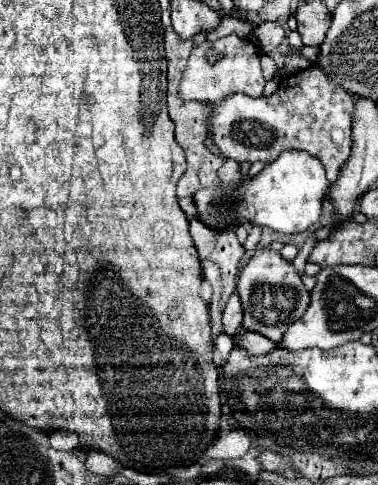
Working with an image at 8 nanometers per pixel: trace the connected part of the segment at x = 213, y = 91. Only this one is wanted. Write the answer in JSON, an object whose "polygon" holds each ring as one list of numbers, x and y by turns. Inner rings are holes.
{"polygon":[[227,35,223,39,219,39,217,43,203,43,197,45,189,57,189,65,183,73,181,79,181,87,179,93,183,99,195,99,195,101,203,101,203,103,221,103,225,97,235,95,235,93,245,93,249,97,261,97,263,95,263,87,265,87,265,79,261,75,261,65,259,65,259,49,255,43,245,41,237,35],[209,49,219,49,225,53,225,57,221,61,217,61,215,65,211,65,205,59,205,53]]}

